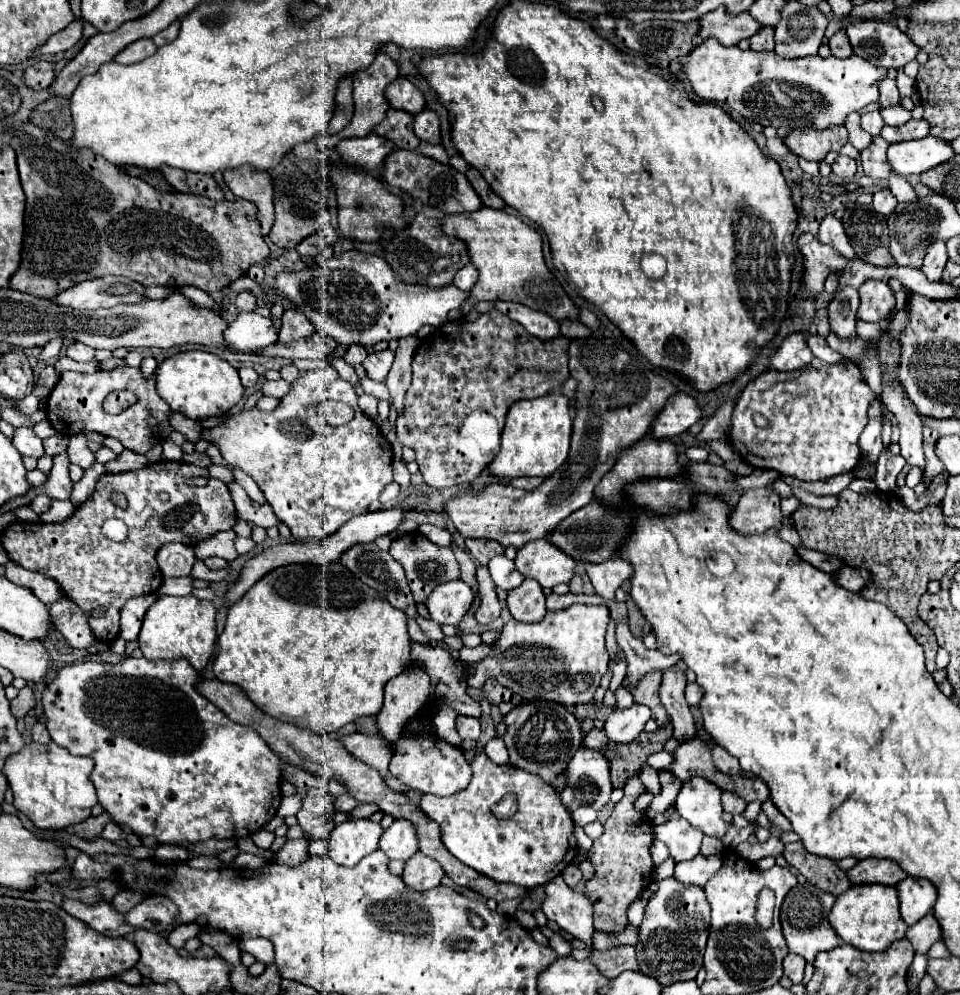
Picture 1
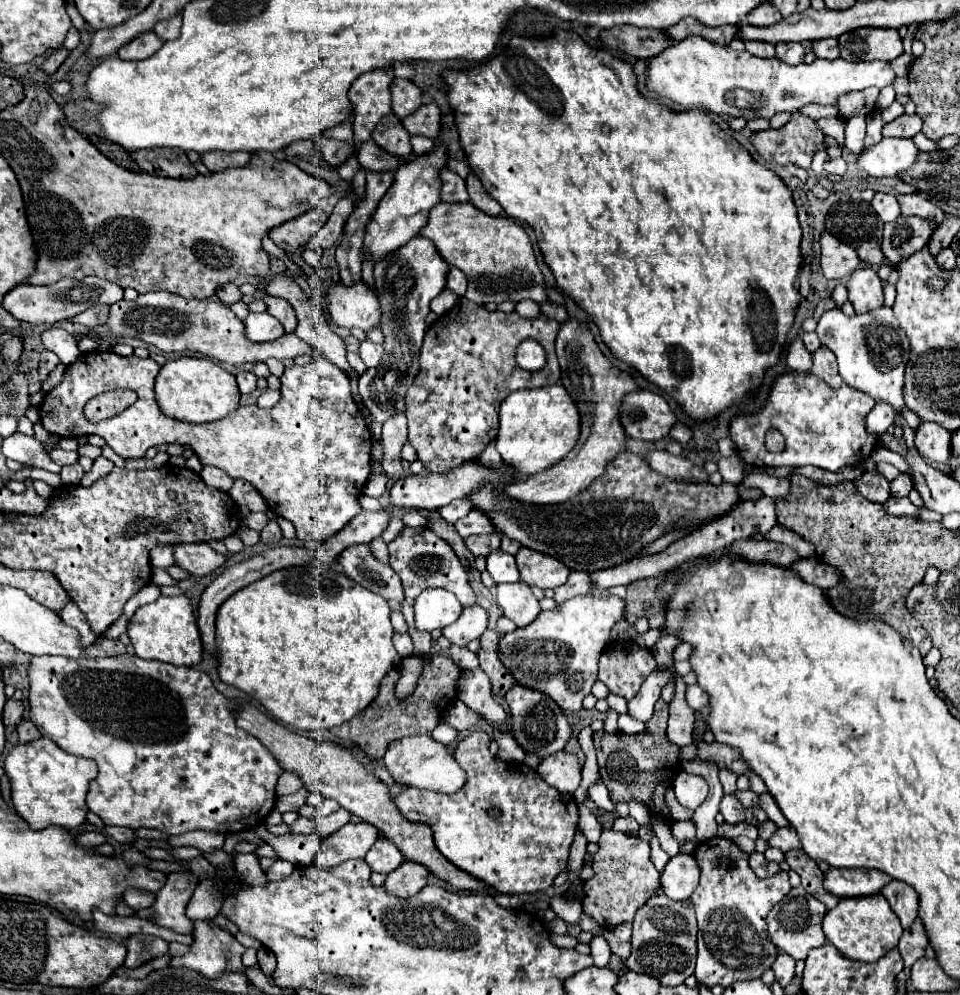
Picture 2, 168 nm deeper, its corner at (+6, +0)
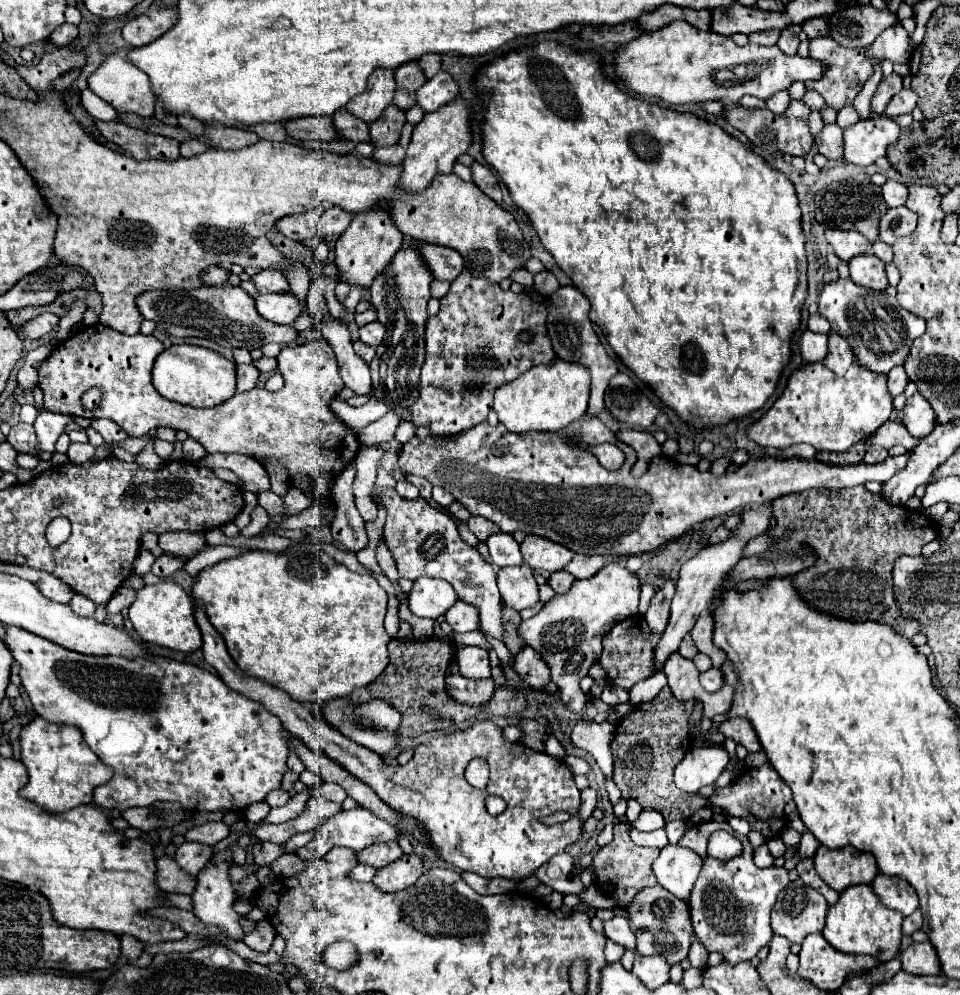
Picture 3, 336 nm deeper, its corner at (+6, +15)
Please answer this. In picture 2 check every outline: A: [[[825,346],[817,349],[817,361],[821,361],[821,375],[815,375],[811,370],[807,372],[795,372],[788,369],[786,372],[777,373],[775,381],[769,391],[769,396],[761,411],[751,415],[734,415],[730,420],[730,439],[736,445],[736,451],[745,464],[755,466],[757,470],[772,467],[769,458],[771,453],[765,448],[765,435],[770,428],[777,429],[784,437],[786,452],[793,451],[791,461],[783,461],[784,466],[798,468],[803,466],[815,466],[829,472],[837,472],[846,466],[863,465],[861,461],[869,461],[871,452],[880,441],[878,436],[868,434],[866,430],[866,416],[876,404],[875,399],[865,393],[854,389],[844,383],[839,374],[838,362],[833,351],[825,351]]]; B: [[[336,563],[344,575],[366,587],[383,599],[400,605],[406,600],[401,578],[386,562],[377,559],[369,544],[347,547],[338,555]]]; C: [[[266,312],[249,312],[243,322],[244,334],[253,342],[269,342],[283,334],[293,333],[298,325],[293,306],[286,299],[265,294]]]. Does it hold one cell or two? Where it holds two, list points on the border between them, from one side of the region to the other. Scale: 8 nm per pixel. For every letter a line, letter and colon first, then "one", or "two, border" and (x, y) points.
A: one
B: one
C: two, border (266, 312), (272, 314), (278, 320), (285, 333)

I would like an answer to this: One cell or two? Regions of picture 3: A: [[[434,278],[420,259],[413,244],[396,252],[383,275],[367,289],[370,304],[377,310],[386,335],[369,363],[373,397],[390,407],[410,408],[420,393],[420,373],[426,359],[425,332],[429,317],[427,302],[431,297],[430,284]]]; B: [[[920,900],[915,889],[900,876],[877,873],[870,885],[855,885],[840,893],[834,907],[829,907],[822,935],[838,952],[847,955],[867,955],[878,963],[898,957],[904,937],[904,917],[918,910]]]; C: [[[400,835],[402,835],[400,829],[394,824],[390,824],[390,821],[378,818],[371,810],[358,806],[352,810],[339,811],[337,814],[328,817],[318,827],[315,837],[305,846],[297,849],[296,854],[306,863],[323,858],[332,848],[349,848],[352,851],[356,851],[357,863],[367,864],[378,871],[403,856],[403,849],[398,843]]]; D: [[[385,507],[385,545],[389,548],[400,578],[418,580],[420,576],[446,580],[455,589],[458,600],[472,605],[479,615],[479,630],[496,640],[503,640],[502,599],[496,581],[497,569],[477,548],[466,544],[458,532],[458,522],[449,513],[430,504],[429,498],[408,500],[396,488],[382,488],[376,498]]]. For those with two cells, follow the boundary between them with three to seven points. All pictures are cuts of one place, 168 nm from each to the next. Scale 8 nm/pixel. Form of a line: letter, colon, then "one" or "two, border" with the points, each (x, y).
A: one
B: two, border (870, 885), (872, 892), (882, 903), (899, 911), (904, 916)
C: two, border (397, 842), (373, 843), (356, 851)
D: one

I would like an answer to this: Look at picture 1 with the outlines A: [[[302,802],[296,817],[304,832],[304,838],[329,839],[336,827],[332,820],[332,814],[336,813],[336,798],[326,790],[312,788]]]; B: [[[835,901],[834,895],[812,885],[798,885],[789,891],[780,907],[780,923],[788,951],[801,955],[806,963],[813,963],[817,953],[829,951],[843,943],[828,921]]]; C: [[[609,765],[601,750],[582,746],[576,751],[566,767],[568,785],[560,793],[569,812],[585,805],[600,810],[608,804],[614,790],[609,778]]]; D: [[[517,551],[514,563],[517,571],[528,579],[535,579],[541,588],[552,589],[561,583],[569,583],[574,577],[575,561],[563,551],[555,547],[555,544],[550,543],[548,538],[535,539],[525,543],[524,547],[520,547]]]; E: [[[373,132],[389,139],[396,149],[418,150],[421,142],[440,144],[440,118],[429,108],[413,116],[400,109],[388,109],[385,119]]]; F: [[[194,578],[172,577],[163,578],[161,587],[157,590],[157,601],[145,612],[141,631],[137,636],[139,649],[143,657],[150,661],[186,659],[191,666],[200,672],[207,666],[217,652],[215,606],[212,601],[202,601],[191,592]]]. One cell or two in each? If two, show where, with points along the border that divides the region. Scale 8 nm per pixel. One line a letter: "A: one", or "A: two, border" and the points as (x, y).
A: one
B: one
C: one
D: one
E: two, border (414, 116), (412, 123), (413, 133), (422, 141)
F: two, border (190, 594), (183, 596), (159, 596)

